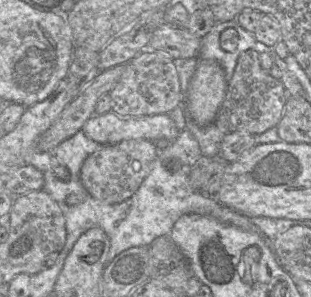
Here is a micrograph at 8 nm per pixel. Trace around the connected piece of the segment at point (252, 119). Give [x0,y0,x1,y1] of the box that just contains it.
[214,50,288,136]

